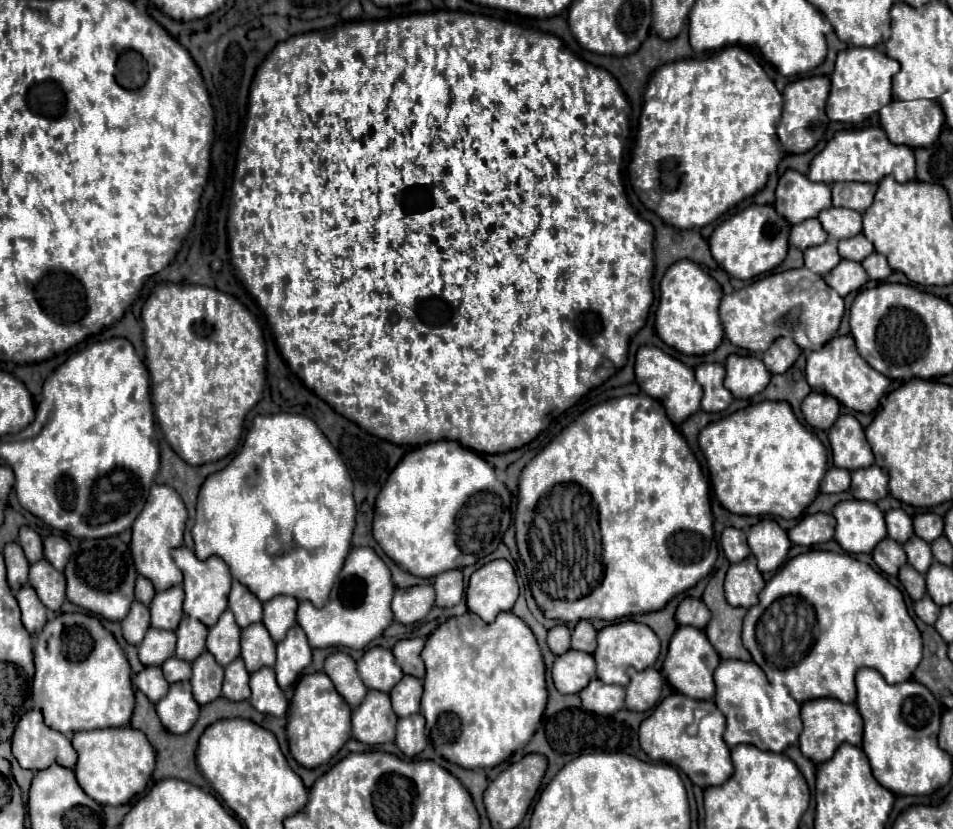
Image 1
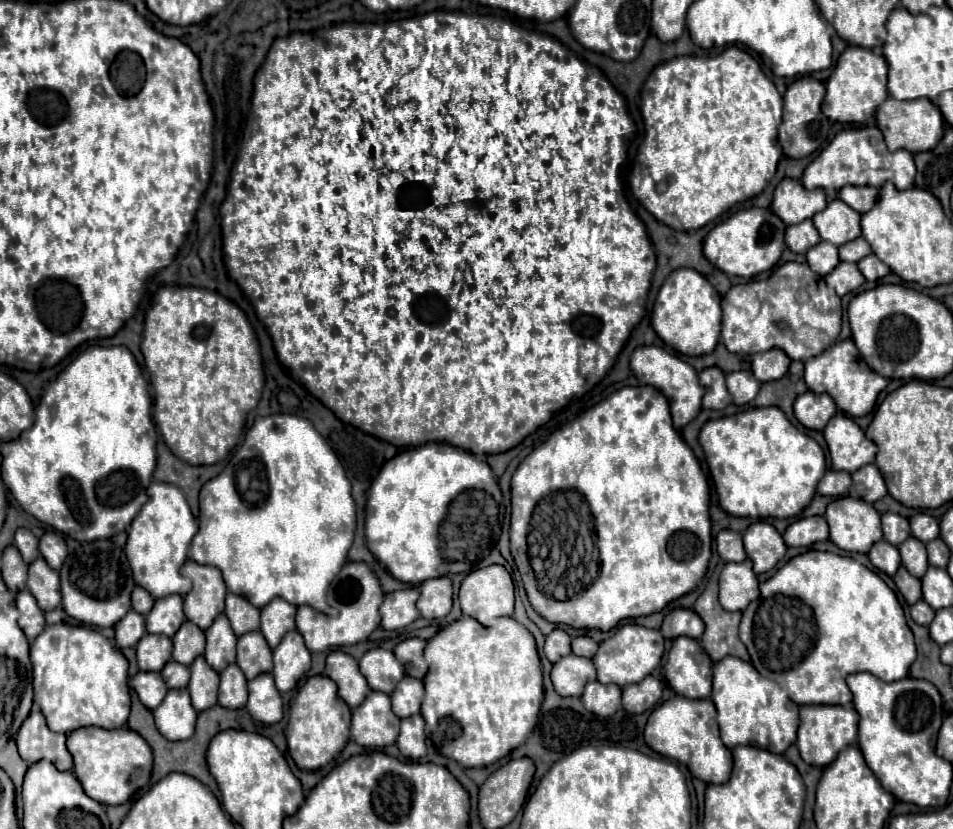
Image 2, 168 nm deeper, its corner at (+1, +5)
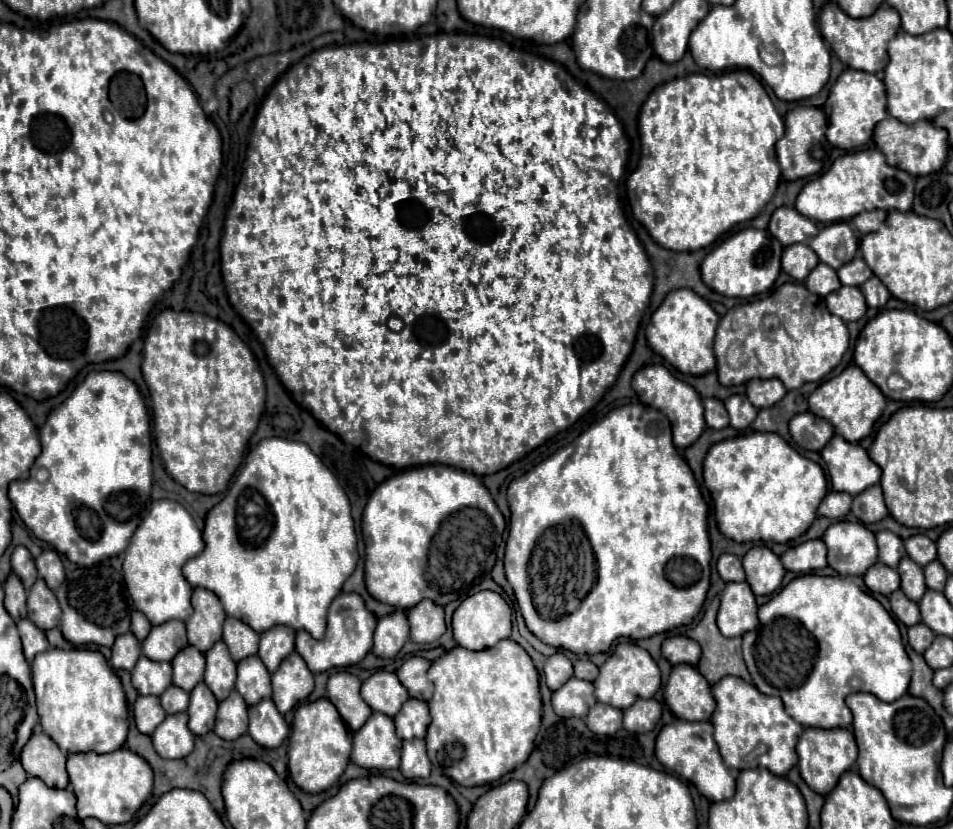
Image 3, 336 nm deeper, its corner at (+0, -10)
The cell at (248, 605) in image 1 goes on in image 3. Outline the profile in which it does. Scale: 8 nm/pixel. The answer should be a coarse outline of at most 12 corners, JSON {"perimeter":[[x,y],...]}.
{"perimeter":[[235,617],[223,623],[223,641],[235,661],[257,653],[259,633]]}

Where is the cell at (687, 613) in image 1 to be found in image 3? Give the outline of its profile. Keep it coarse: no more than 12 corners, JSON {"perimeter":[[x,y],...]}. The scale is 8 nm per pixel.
{"perimeter":[[685,635],[663,641],[671,665],[699,661],[699,643]]}

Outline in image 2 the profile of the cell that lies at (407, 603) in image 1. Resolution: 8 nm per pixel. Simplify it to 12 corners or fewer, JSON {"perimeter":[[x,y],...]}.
{"perimeter":[[414,588],[386,594],[380,626],[398,630],[418,618]]}

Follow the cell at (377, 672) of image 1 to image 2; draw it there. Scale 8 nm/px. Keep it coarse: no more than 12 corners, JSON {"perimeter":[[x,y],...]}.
{"perimeter":[[366,652],[360,670],[368,686],[390,694],[404,678],[394,652]]}

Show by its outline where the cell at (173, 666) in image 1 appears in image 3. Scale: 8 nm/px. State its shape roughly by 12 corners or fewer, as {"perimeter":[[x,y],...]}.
{"perimeter":[[167,687],[161,695],[167,713],[187,709],[189,693],[181,687]]}

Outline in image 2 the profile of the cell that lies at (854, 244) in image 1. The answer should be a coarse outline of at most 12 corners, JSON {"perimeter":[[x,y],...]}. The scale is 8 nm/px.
{"perimeter":[[864,238],[840,246],[842,262],[858,262],[872,250]]}

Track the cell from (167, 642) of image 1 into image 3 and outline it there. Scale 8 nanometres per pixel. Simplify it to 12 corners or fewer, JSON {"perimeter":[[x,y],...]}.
{"perimeter":[[141,655],[131,675],[139,695],[171,685],[171,663]]}

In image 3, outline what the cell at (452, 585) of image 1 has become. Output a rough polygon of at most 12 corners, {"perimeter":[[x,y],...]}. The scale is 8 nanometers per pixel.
{"perimeter":[[423,599],[407,617],[411,641],[433,643],[447,629],[443,607]]}

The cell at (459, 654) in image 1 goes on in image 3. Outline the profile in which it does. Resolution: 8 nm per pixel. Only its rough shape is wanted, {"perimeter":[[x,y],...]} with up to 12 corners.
{"perimeter":[[519,643],[431,663],[429,757],[463,787],[527,761],[539,673]]}

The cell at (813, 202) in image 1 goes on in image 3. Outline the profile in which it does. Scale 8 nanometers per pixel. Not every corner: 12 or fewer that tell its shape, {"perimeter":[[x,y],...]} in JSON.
{"perimeter":[[795,207],[771,215],[769,233],[787,247],[815,237],[819,225]]}

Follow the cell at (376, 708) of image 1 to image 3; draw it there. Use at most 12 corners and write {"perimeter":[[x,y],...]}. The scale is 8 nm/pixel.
{"perimeter":[[373,713],[353,733],[351,761],[397,769],[393,719]]}

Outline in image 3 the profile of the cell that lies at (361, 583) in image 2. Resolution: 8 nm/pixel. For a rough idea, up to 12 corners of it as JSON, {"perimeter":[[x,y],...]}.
{"perimeter":[[339,593],[325,637],[297,631],[313,673],[359,663],[377,617],[359,595]]}

